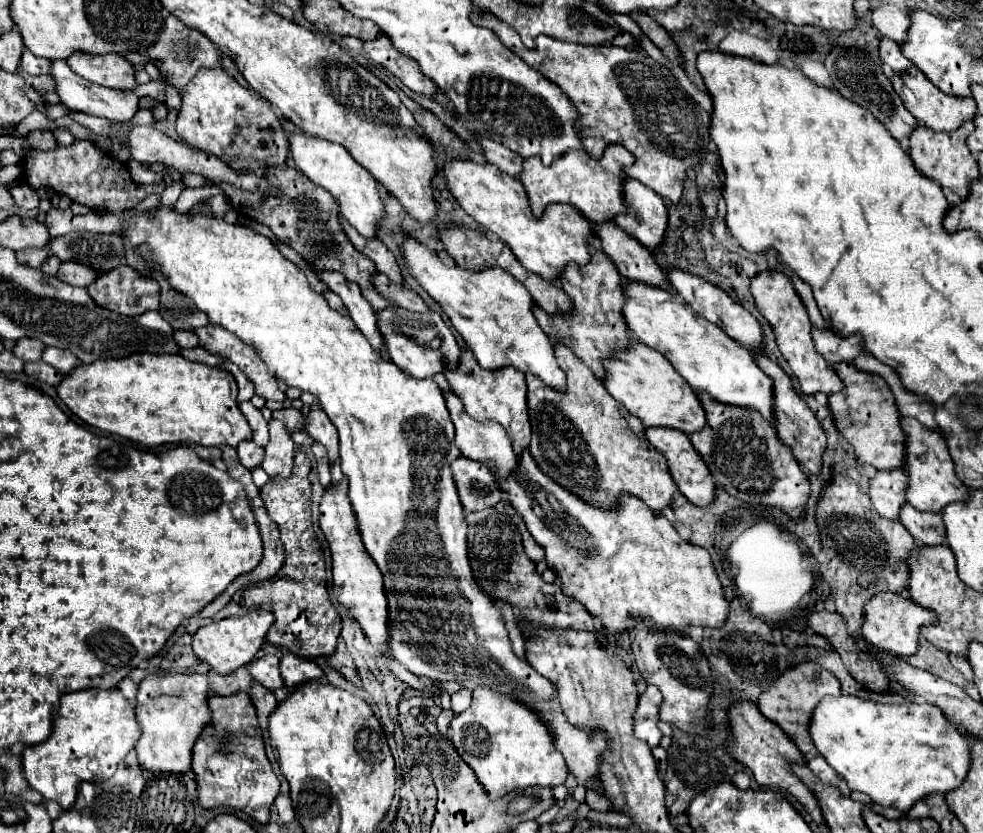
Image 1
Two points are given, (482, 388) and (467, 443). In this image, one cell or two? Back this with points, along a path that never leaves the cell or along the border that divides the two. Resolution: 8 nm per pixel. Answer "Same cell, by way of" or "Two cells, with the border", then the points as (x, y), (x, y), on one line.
Two cells, with the border (453, 390), (462, 400), (464, 409), (474, 419), (478, 421), (491, 419), (505, 427), (514, 451), (519, 456)

